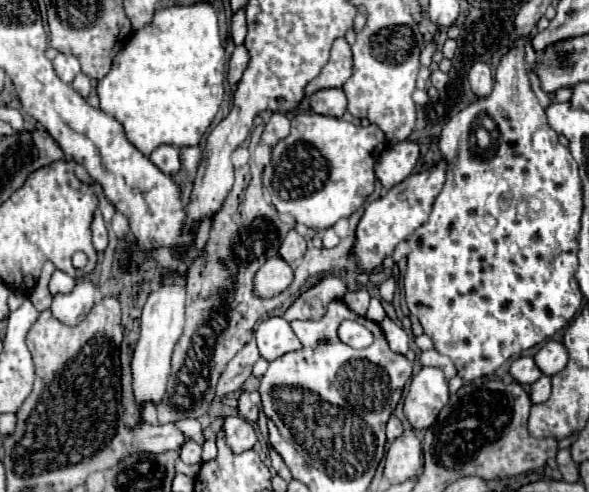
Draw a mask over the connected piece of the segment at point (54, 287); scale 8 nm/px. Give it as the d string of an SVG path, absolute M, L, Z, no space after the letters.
M56 270L56 272L52 274L52 278L50 278L48 288L50 288L50 294L52 294L52 296L56 296L58 292L68 294L68 292L74 288L74 278L70 278L68 274L64 274L62 270Z

